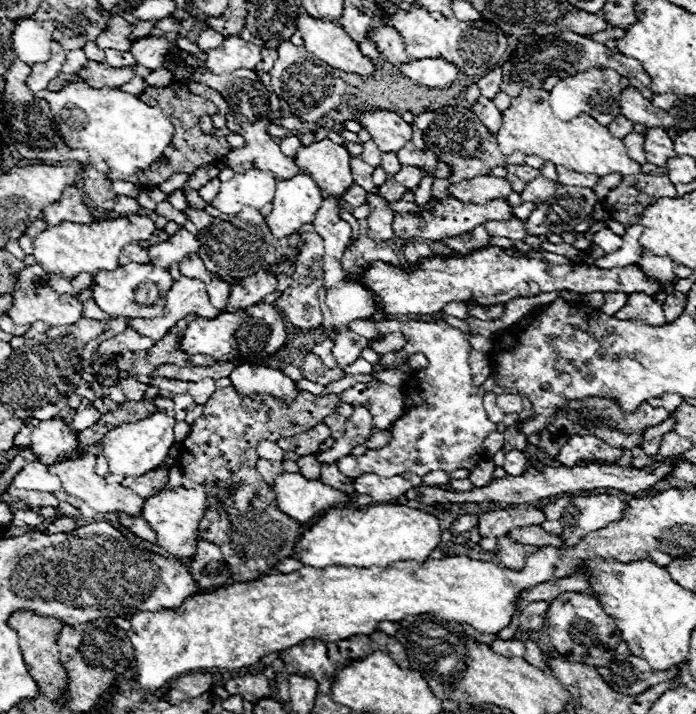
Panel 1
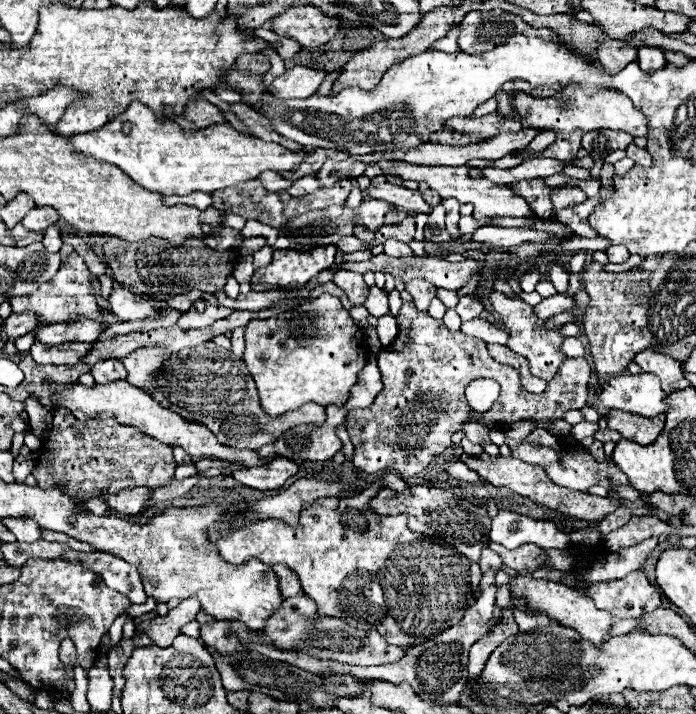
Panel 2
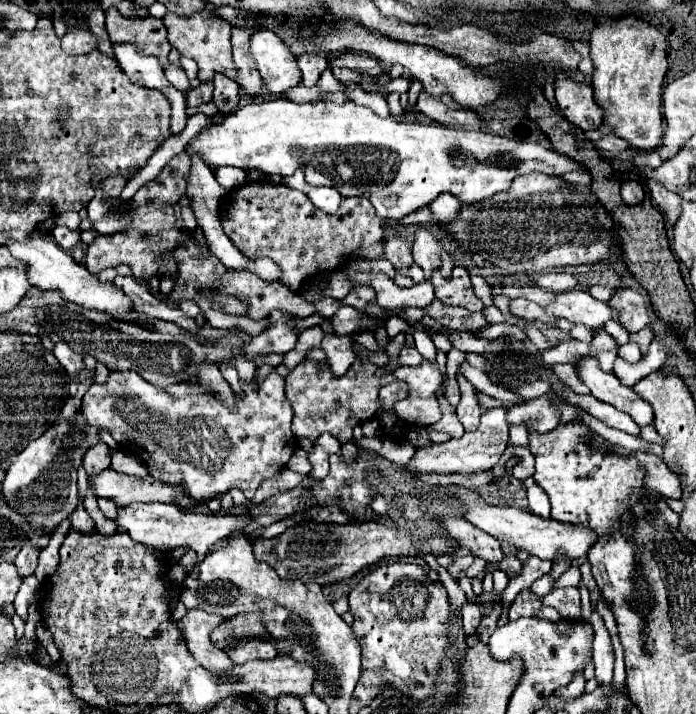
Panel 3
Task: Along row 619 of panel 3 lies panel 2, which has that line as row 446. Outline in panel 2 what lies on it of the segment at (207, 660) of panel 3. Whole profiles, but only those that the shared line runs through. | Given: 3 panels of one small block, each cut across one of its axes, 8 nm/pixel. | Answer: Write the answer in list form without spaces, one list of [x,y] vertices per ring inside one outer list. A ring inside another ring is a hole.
[[[120,380],[120,382],[110,382],[110,384],[96,384],[94,388],[88,388],[84,384],[72,384],[72,386],[60,386],[52,394],[52,404],[56,406],[66,406],[78,420],[90,420],[90,418],[116,418],[120,424],[134,426],[140,432],[158,438],[160,442],[168,446],[182,446],[190,456],[214,456],[220,460],[228,460],[232,464],[242,464],[242,466],[260,466],[266,464],[272,458],[256,458],[256,452],[250,450],[234,450],[230,446],[218,444],[216,436],[202,424],[190,424],[176,412],[162,408],[156,400],[152,400],[144,390]]]

